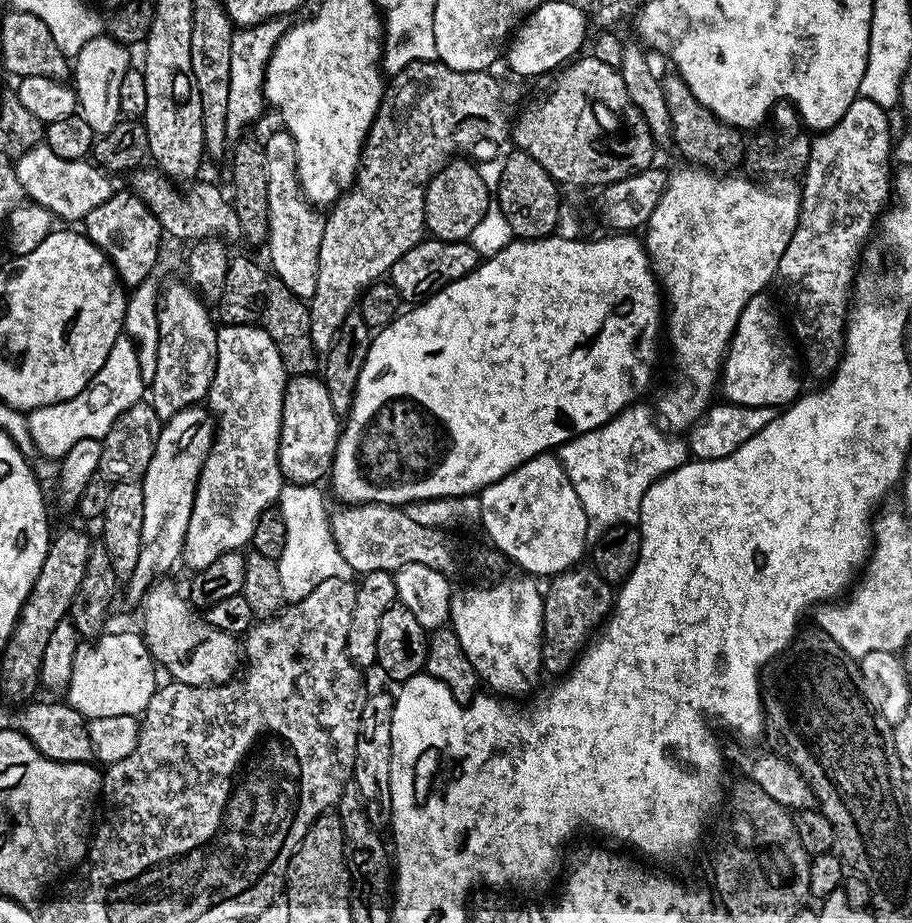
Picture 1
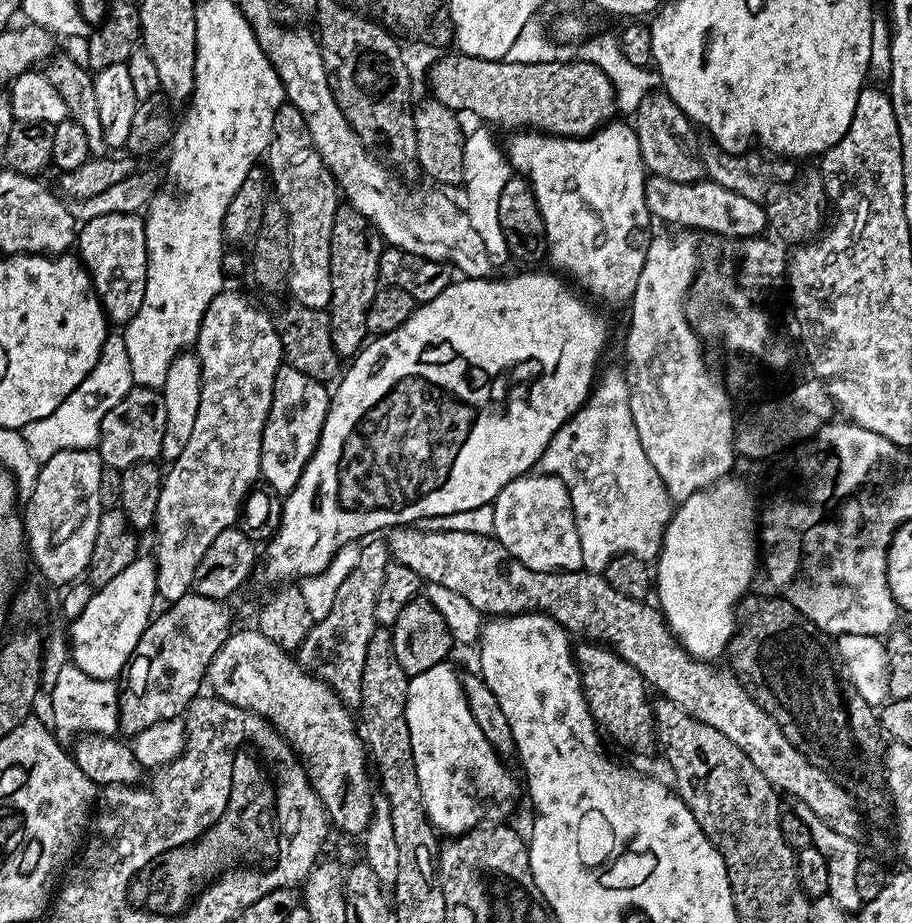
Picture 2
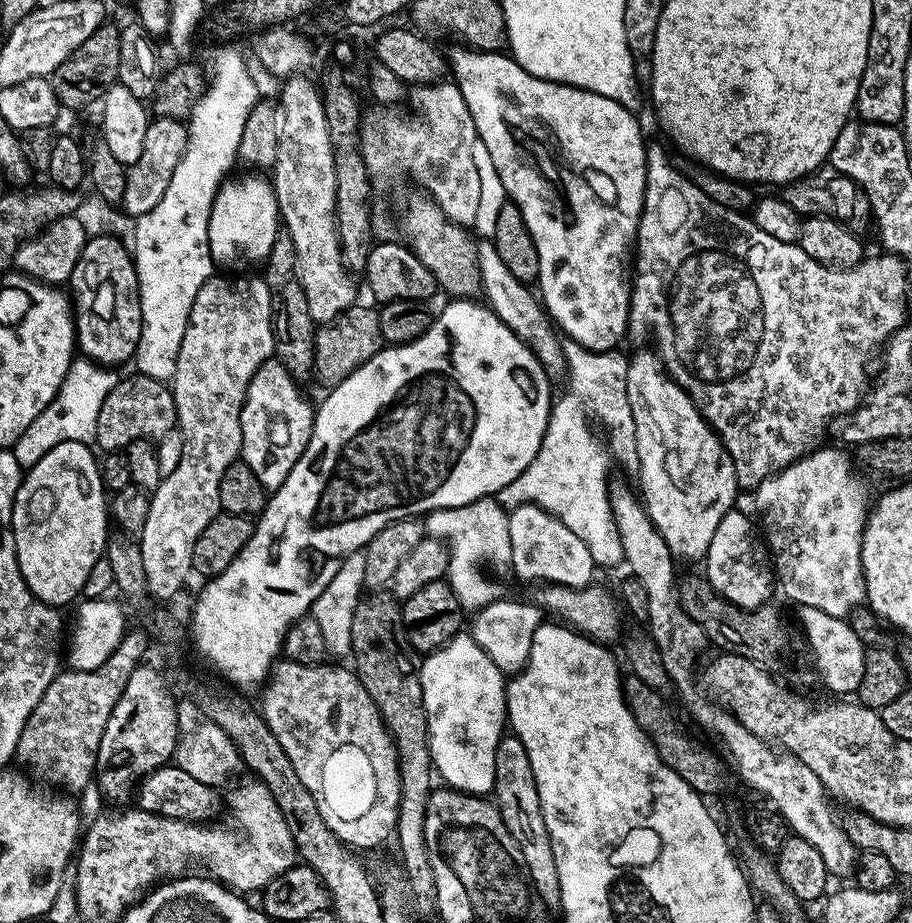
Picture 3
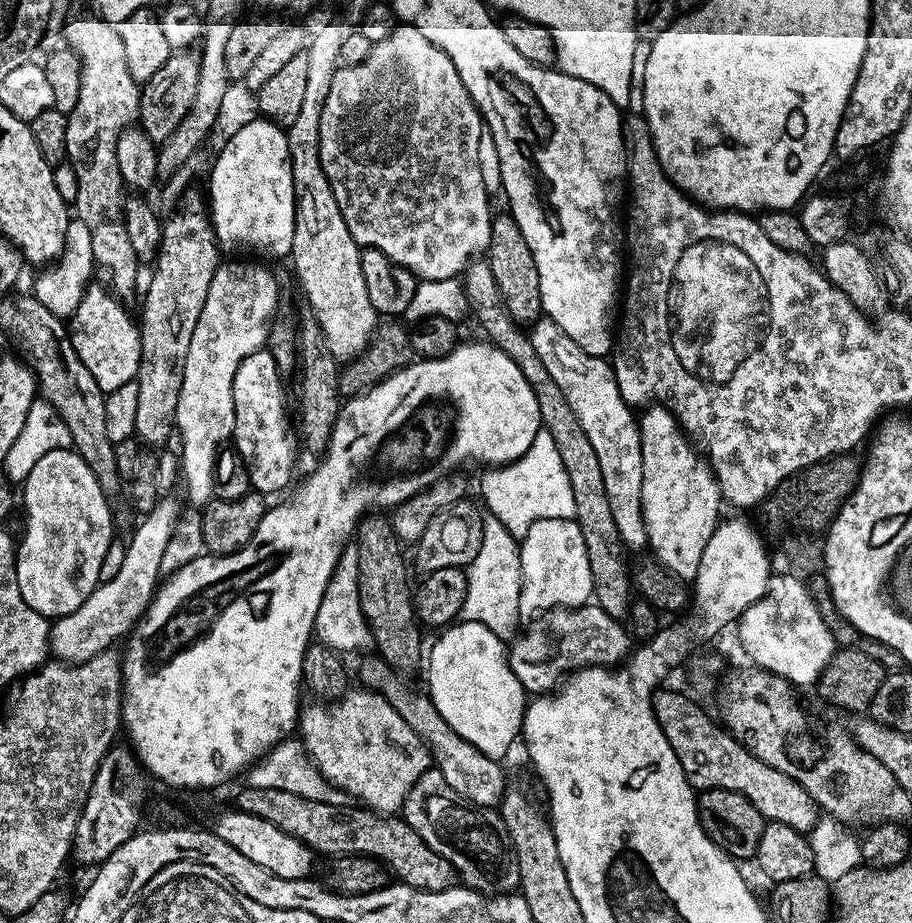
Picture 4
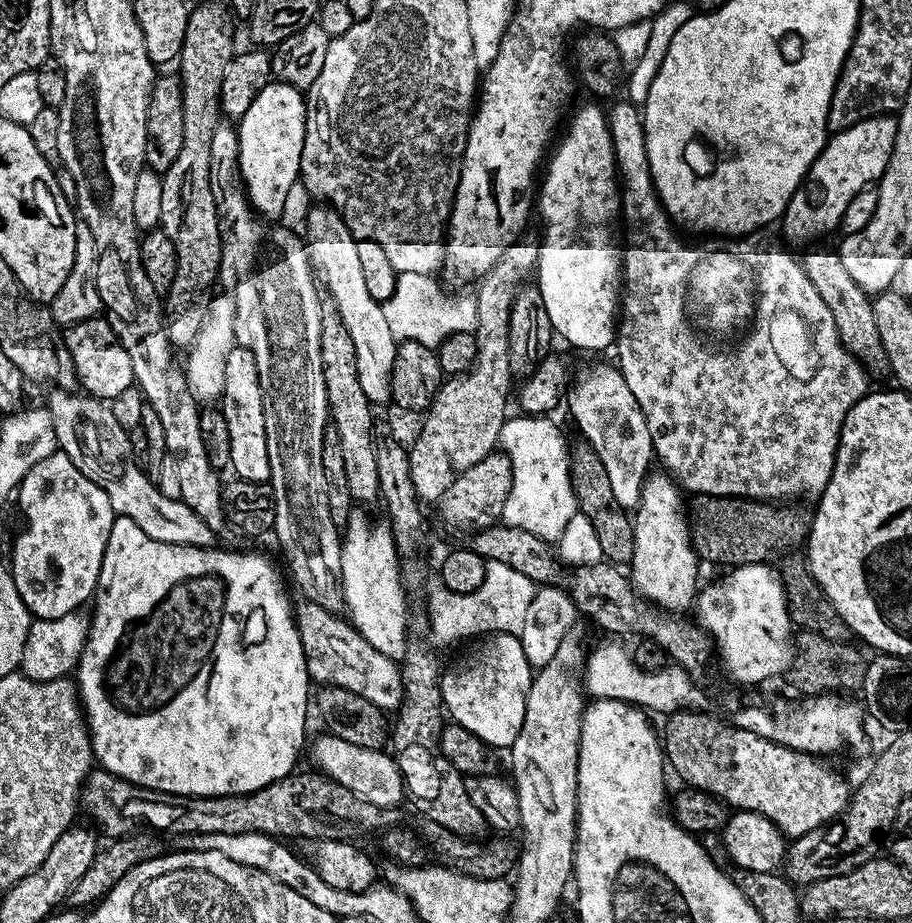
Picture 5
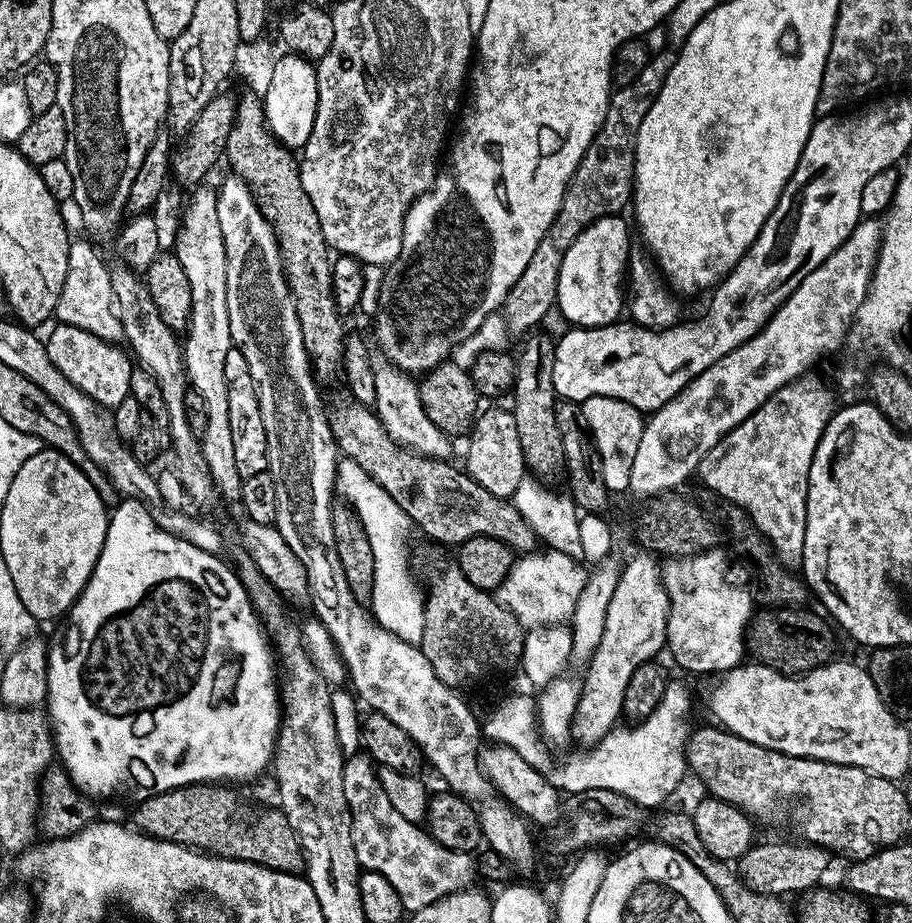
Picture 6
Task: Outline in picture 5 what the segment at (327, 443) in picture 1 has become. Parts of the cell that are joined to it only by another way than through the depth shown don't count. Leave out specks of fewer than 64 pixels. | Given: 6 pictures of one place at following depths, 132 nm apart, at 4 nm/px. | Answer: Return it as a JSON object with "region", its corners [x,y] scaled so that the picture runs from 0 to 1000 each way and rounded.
{"region":[[[262,375],[252,379],[248,388],[248,414],[243,430],[243,445],[248,462],[252,466],[252,507],[262,519],[280,524],[294,524],[296,514],[296,492],[292,488],[292,449],[289,432],[283,414],[283,397],[279,384]]]}

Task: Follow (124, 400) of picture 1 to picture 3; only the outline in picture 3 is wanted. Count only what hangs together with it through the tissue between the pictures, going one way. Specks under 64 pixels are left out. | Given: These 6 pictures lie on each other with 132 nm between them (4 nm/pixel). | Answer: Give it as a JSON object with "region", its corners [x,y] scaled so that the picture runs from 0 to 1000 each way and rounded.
{"region":[[[95,388],[80,389],[64,427],[53,437],[50,444],[46,444],[42,449],[42,453],[37,453],[37,457],[33,457],[33,462],[29,462],[24,475],[20,475],[20,479],[15,483],[20,501],[27,509],[36,507],[52,490],[68,479],[104,478],[107,446],[112,441],[112,436],[129,413],[128,405],[123,403],[126,402],[114,397],[106,397]]]}

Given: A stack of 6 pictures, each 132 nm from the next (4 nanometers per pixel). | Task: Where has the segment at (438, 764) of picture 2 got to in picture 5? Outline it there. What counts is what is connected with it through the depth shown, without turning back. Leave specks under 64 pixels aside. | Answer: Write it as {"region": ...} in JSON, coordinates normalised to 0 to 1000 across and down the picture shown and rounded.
{"region":[[[543,686],[529,697],[522,709],[523,717],[509,717],[484,731],[484,762],[497,783],[515,791],[536,809],[555,813],[561,808],[572,789],[586,726],[576,711],[569,690]]]}

